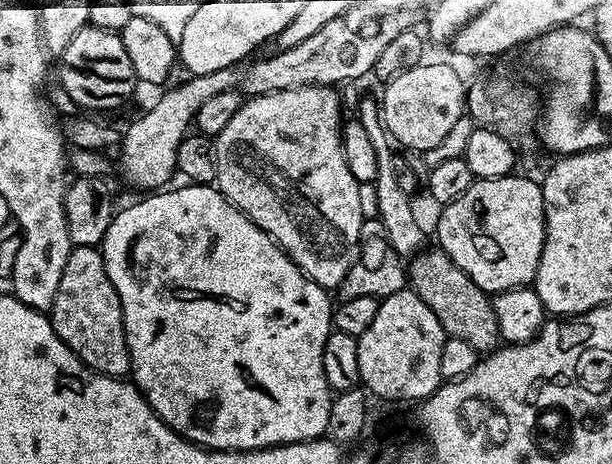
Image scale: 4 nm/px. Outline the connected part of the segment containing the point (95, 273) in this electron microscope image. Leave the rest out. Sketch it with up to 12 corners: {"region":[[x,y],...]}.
{"region":[[100,248],[69,252],[51,320],[92,372],[130,372]]}

